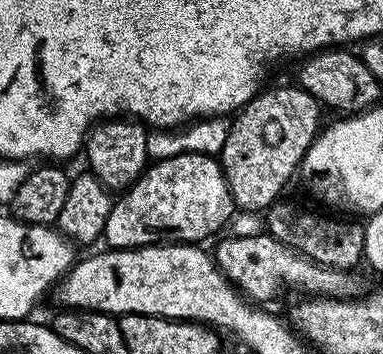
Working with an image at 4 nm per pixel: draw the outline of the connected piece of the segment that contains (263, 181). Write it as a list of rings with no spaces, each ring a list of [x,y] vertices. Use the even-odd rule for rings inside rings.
[[[300,85],[292,86],[273,87],[270,91],[268,89],[258,91],[256,97],[236,112],[235,118],[232,120],[227,145],[223,145],[219,162],[229,185],[229,192],[233,195],[234,204],[242,212],[264,212],[282,198],[281,190],[288,185],[292,175],[298,174],[307,149],[319,134],[319,128],[322,126],[321,114],[323,114],[321,103]]]

